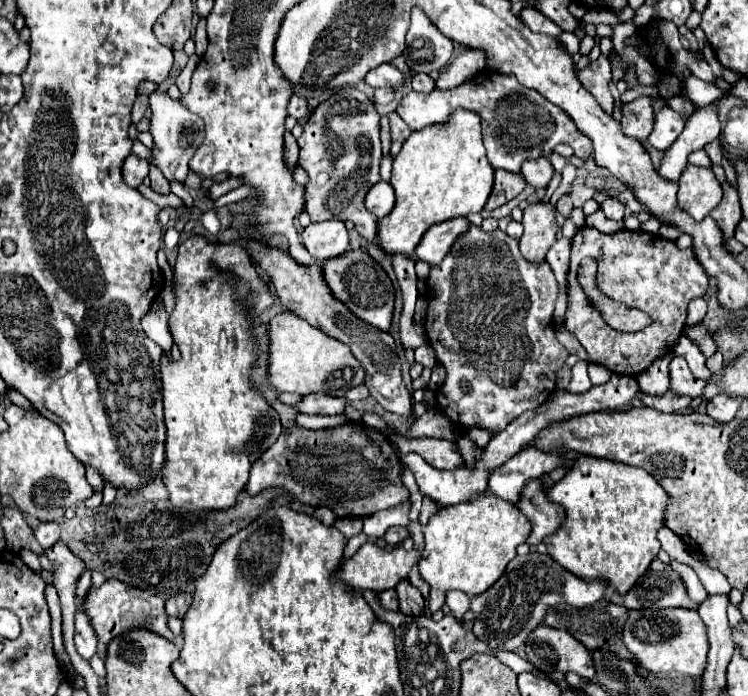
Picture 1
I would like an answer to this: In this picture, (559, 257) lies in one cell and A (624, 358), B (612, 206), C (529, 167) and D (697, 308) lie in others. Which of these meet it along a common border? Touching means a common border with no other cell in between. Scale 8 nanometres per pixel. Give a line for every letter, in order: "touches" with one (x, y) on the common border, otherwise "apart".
A: touches (568, 266)
B: apart
C: apart
D: apart

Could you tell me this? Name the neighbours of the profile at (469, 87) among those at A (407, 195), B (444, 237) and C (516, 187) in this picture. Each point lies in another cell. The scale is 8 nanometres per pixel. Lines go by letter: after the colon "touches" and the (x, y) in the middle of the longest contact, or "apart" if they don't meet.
A: touches (480, 129)
B: apart
C: touches (507, 170)

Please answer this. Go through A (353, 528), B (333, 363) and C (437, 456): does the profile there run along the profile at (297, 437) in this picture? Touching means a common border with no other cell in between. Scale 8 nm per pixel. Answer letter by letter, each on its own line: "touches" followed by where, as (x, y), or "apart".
A: touches (350, 516)
B: apart
C: touches (393, 446)

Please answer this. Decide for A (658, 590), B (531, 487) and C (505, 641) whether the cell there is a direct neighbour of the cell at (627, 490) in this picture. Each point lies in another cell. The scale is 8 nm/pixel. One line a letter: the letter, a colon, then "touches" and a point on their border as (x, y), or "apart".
A: touches (635, 581)
B: touches (557, 504)
C: touches (575, 575)

